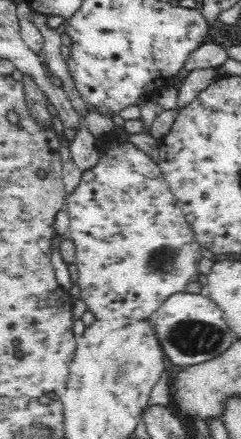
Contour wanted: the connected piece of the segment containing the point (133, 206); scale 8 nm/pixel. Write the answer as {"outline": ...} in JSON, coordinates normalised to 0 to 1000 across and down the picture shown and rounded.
{"outline":[[[452,317],[411,344],[444,367],[411,367],[336,399],[336,417],[270,449],[261,476],[286,490],[286,544],[311,558],[320,590],[303,604],[344,622],[311,636],[328,677],[398,729],[519,740],[548,729],[614,727],[705,672],[768,663],[768,649],[826,626],[817,599],[842,585],[797,522],[759,503],[763,483],[701,431],[668,421],[651,376],[618,367],[618,353],[552,326],[510,326],[510,317]]]}

